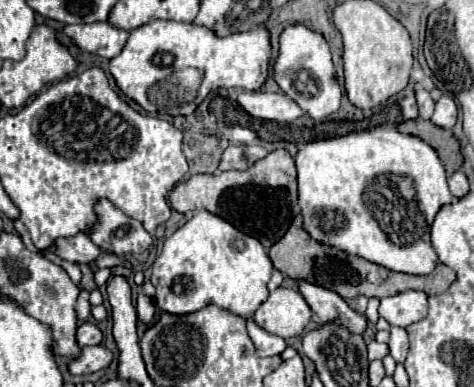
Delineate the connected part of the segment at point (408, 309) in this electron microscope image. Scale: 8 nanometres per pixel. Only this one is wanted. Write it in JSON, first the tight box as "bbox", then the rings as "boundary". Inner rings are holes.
{"bbox":[379,290,427,328],"boundary":[[[407,290],[395,296],[381,298],[379,316],[393,326],[405,328],[407,324],[423,320],[427,316],[427,294],[417,290]]]}

